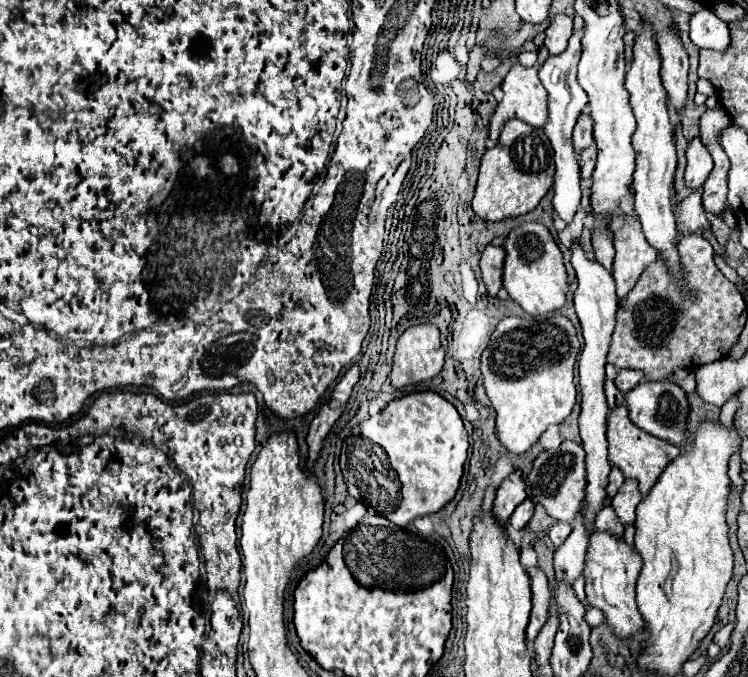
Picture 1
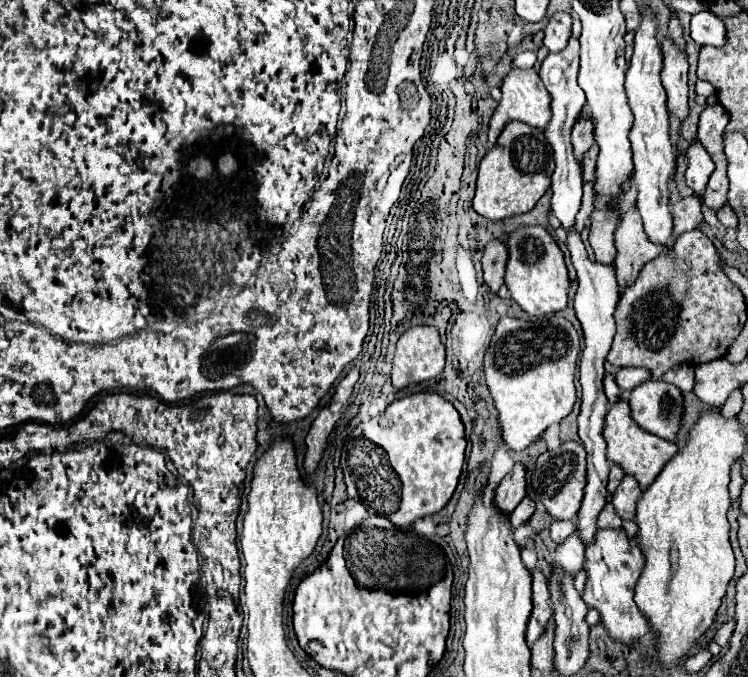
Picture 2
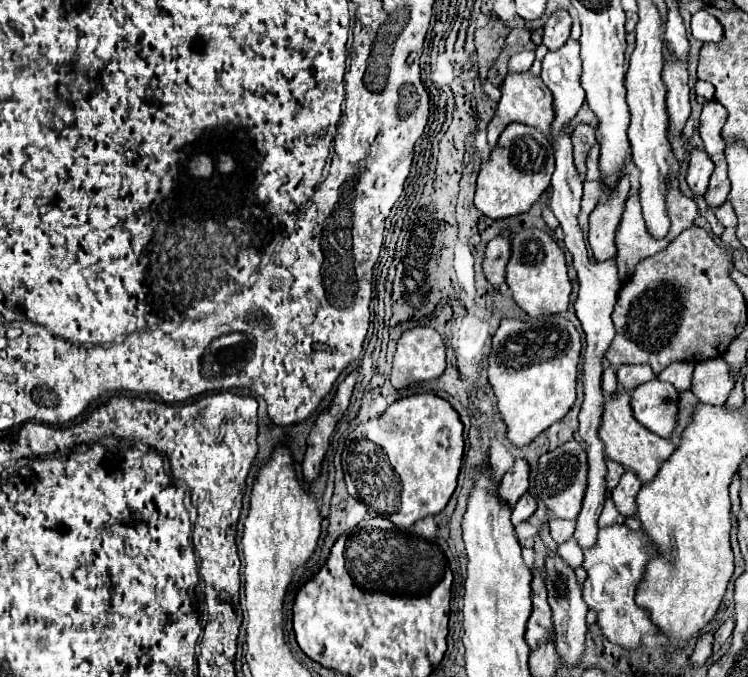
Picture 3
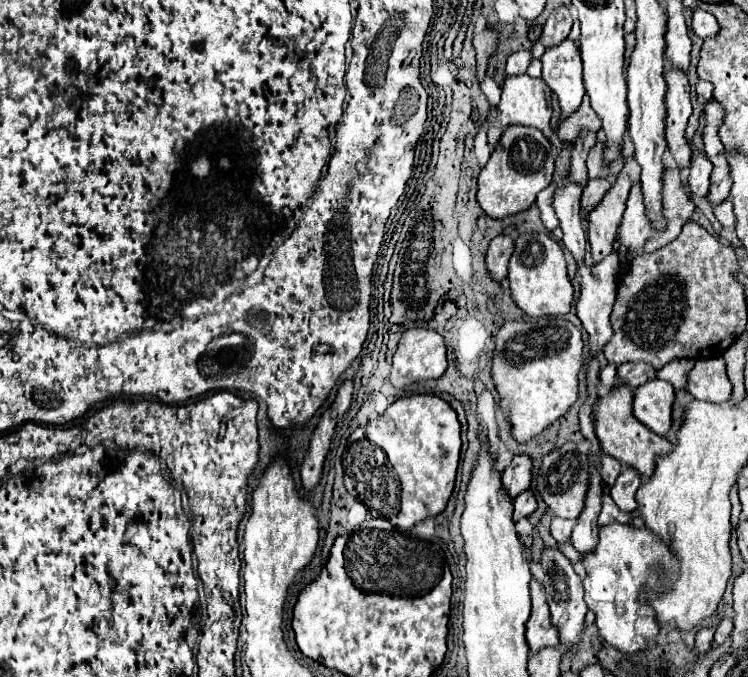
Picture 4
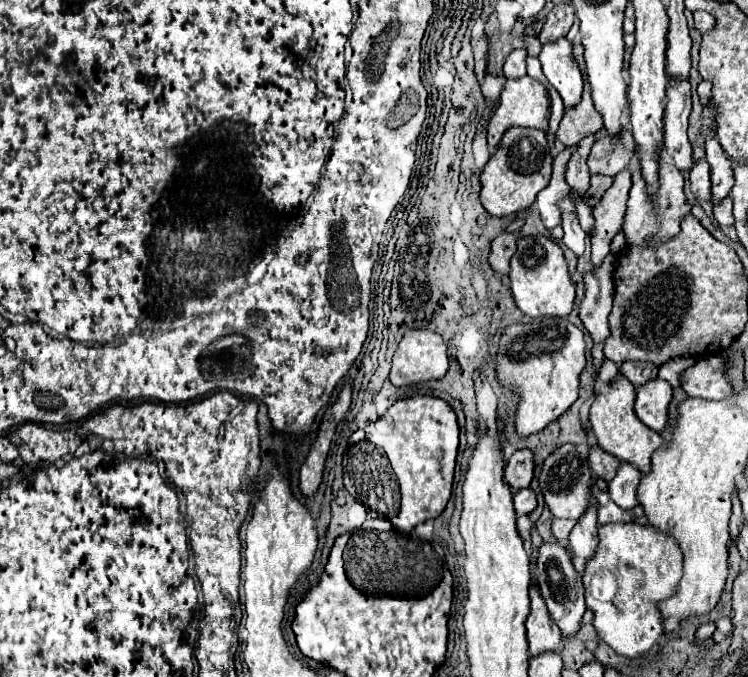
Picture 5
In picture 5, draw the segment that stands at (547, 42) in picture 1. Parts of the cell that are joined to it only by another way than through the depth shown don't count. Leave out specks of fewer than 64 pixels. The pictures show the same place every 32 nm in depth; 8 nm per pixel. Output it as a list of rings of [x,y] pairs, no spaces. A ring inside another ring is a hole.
[[[562,2],[562,4],[556,4],[550,14],[546,16],[546,22],[544,22],[544,28],[540,32],[540,42],[546,44],[548,40],[558,40],[562,36],[568,34],[570,26],[574,22],[574,6],[568,2]]]

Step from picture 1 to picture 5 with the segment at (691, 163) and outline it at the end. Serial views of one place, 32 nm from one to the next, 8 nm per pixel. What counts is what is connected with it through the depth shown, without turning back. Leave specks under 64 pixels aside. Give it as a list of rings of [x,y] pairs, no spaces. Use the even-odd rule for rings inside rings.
[[[700,160],[690,170],[690,190],[698,200],[712,202],[710,192],[710,166],[706,160]]]

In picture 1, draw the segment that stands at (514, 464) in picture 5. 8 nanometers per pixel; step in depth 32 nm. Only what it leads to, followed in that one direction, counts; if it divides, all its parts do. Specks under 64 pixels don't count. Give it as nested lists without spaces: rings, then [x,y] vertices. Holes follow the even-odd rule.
[[[516,468],[510,476],[506,476],[496,490],[496,500],[494,500],[494,512],[500,522],[508,522],[510,514],[514,508],[526,500],[526,484],[522,480],[522,472]]]

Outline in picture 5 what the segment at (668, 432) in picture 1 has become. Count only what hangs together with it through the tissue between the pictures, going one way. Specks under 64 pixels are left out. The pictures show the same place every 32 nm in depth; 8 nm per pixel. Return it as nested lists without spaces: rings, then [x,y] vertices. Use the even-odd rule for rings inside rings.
[[[654,378],[636,388],[636,416],[652,430],[660,432],[666,426],[666,412],[672,400],[672,386],[660,378]]]

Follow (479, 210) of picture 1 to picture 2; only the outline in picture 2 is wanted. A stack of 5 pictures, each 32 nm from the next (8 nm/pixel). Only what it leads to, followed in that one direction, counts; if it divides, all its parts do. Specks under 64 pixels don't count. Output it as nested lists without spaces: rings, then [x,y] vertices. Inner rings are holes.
[[[520,122],[508,124],[500,134],[496,146],[480,162],[474,210],[488,220],[502,220],[530,212],[542,194],[550,188],[552,168],[552,146],[548,144],[544,132]]]

